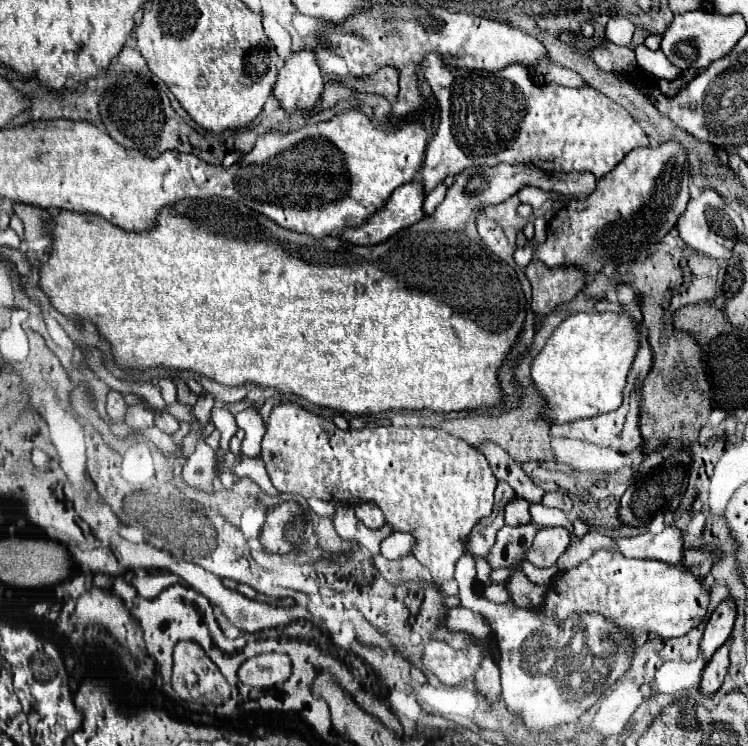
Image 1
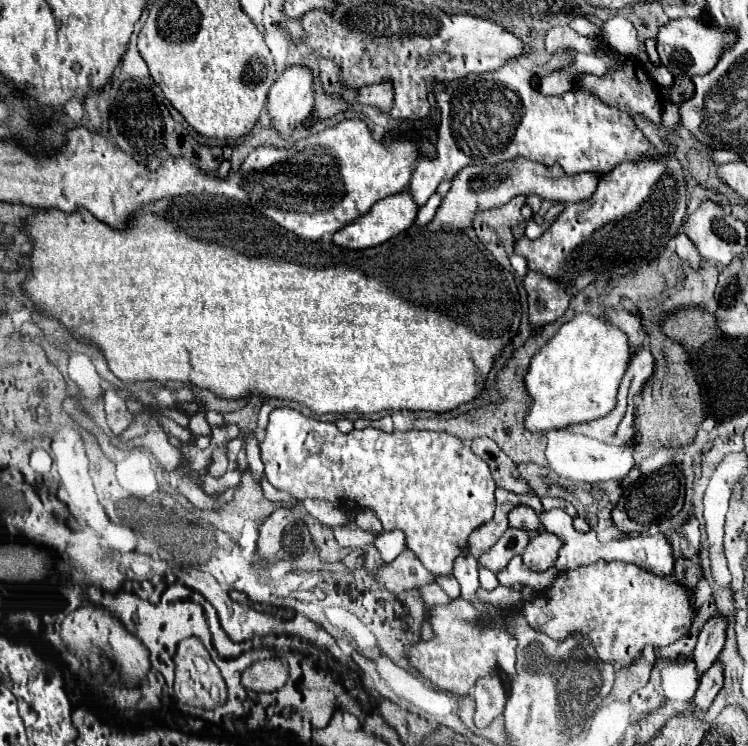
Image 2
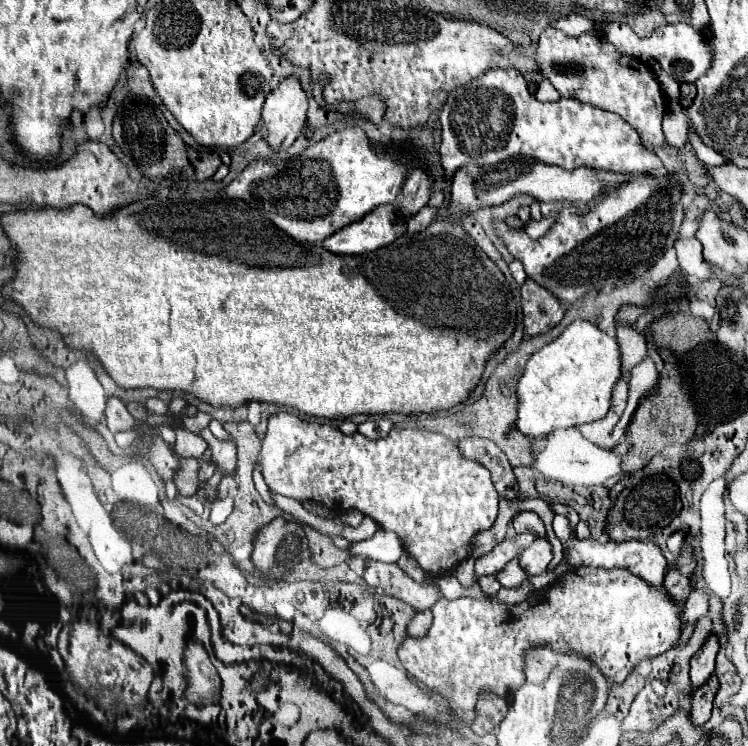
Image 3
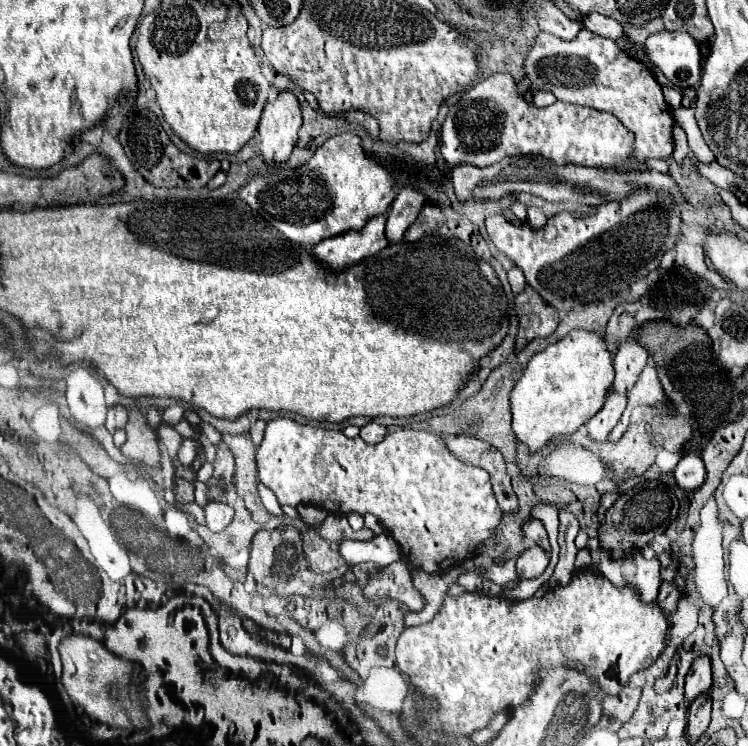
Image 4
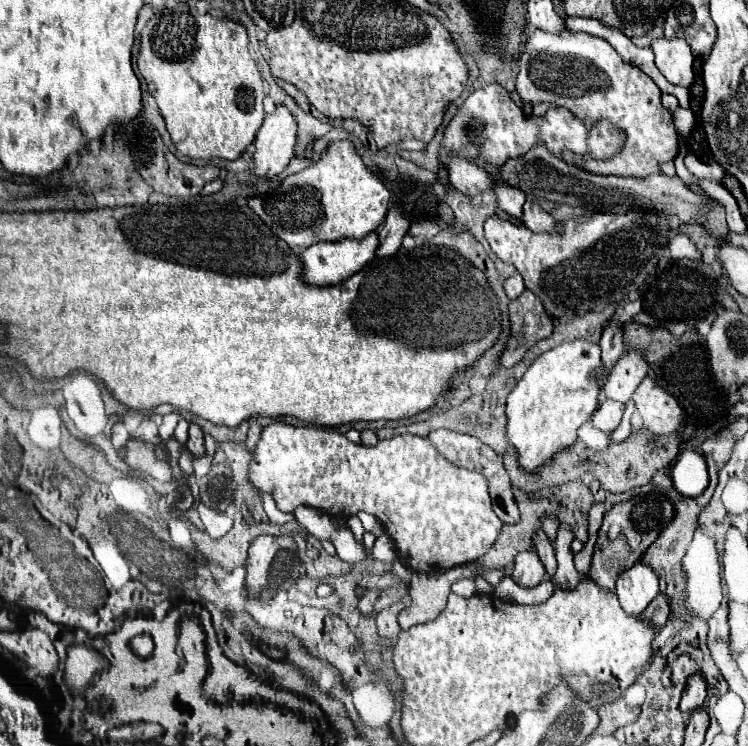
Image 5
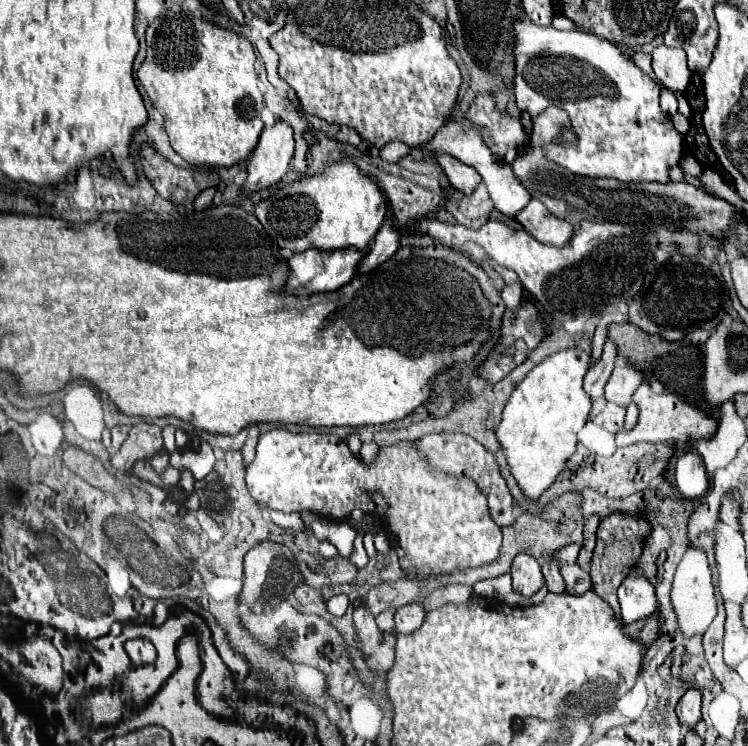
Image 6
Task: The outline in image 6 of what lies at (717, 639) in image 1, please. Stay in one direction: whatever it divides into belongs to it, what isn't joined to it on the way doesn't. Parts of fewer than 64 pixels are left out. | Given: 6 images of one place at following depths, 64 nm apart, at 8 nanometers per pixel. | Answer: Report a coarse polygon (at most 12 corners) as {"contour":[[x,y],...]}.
{"contour":[[688,688],[676,706],[684,730],[702,720],[702,692]]}

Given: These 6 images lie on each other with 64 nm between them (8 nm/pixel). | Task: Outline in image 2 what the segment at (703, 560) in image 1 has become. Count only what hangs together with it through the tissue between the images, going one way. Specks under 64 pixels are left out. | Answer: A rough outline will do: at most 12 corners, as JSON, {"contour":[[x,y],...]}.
{"contour":[[678,558],[674,576],[696,586],[704,572],[698,560]]}

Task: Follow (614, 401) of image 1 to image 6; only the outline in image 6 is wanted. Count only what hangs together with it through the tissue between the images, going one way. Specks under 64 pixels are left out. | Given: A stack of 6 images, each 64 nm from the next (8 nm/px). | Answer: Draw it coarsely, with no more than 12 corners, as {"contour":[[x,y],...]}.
{"contour":[[550,354],[506,402],[496,434],[532,500],[576,450],[592,354]]}

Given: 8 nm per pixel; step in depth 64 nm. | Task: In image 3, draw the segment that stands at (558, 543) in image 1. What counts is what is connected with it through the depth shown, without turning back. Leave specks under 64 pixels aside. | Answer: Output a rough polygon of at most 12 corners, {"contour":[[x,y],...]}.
{"contour":[[536,538],[520,552],[520,566],[540,574],[552,560],[548,538]]}

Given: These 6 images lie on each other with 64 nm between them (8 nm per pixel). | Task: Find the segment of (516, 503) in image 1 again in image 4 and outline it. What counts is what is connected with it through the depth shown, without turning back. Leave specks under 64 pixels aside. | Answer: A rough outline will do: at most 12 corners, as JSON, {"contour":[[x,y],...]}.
{"contour":[[528,518],[522,534],[546,552],[550,552],[548,536],[540,520]]}

